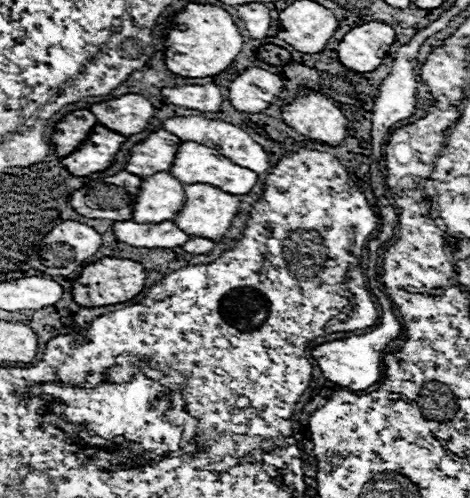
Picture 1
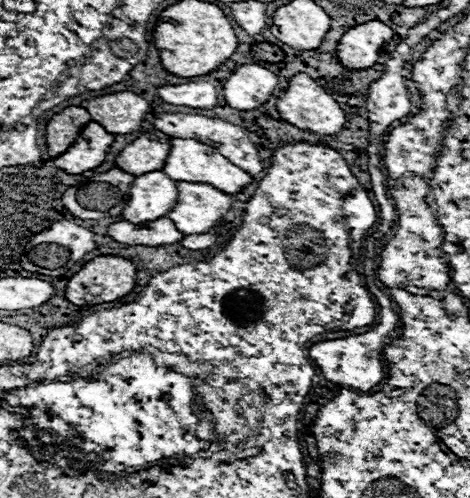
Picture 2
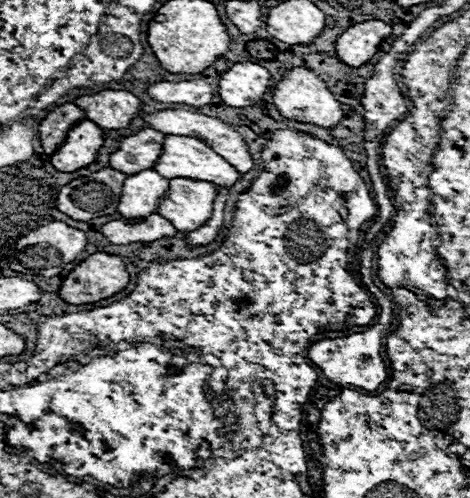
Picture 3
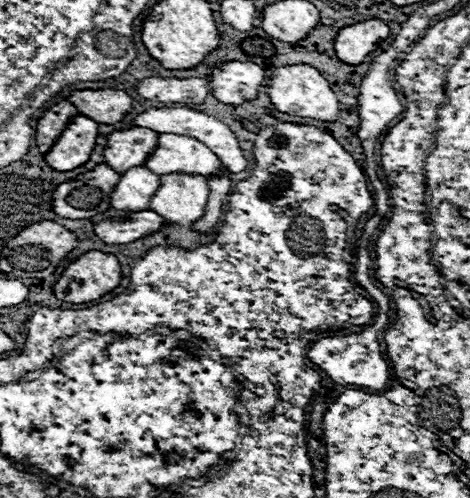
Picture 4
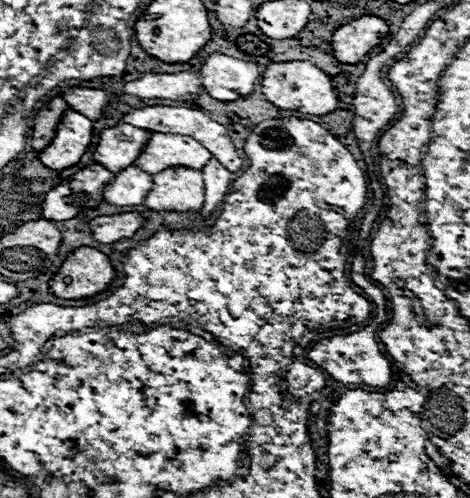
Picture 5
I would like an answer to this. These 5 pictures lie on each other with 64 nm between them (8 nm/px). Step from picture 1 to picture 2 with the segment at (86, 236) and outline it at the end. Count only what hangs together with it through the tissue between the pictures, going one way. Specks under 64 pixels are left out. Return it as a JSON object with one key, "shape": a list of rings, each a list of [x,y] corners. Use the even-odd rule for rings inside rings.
{"shape":[[[62,220],[62,222],[56,222],[52,224],[52,228],[44,230],[44,232],[38,232],[30,244],[34,244],[36,248],[40,244],[58,244],[62,248],[68,248],[70,256],[68,256],[68,264],[58,268],[58,270],[48,270],[52,276],[64,276],[64,270],[70,268],[72,264],[76,264],[84,254],[92,252],[96,248],[96,242],[94,242],[94,232],[84,228],[84,226],[78,226],[78,224],[72,224],[68,220]]]}

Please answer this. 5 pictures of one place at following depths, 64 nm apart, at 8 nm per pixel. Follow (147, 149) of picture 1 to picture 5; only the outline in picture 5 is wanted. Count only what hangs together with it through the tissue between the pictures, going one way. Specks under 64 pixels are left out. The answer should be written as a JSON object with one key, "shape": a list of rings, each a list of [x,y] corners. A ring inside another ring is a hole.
{"shape":[[[118,124],[114,128],[106,128],[100,132],[100,144],[94,152],[94,160],[96,164],[102,164],[112,172],[120,172],[136,164],[148,140],[150,140],[148,130],[130,124]]]}

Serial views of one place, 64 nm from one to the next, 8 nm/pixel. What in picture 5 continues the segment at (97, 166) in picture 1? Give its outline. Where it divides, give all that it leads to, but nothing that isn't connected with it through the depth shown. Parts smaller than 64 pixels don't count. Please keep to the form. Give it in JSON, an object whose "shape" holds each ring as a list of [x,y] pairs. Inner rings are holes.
{"shape":[[[66,110],[52,144],[40,152],[42,164],[52,170],[64,170],[78,164],[92,144],[92,134],[92,120],[74,110]]]}

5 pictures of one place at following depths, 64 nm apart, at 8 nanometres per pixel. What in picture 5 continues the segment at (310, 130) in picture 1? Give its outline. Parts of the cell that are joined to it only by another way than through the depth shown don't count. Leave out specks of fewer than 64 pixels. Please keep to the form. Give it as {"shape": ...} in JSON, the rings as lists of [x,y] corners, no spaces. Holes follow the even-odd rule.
{"shape":[[[302,60],[268,64],[262,76],[262,94],[268,98],[268,102],[278,106],[280,110],[300,110],[302,108],[302,114],[312,114],[312,116],[330,114],[338,106],[330,78],[314,64],[302,62]]]}

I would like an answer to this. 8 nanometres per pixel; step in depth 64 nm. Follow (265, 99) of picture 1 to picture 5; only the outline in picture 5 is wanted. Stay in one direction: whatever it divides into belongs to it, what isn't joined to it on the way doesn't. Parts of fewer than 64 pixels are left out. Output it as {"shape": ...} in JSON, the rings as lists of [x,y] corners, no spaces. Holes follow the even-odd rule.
{"shape":[[[212,54],[212,56],[208,56],[208,60],[202,66],[204,88],[208,90],[208,94],[212,98],[222,100],[222,102],[234,102],[234,100],[238,100],[242,96],[252,94],[254,92],[254,84],[256,84],[258,78],[260,78],[260,72],[258,72],[256,64],[242,62],[242,60],[224,56],[224,54]]]}

